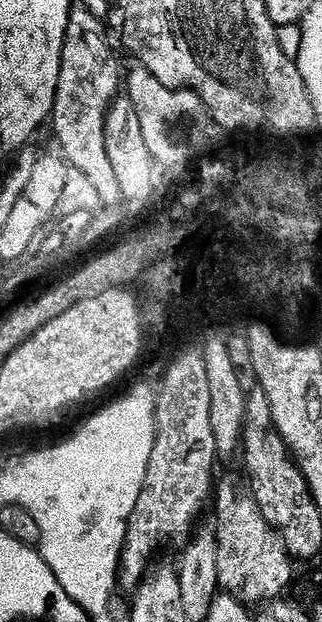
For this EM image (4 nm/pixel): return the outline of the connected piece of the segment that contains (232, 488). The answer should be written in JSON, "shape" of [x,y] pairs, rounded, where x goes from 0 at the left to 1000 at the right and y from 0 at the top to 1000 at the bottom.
{"shape":[[[696,770],[686,777],[680,772],[665,783],[677,934],[693,955],[724,957],[761,973],[817,973],[891,952],[882,949],[907,937],[913,900],[876,863],[832,842],[826,831],[814,831],[780,794],[748,783],[720,770]]]}

